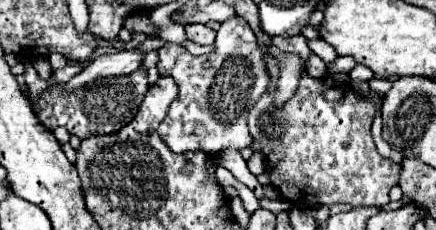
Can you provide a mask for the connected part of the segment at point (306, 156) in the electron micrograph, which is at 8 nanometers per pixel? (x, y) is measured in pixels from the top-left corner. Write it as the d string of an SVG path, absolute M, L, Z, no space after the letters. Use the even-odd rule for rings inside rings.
M266 54L264 62L268 64L268 66L266 66L266 72L268 72L268 76L270 76L270 86L268 86L266 94L252 106L252 110L250 110L250 114L248 114L248 128L250 128L252 138L254 138L254 142L252 142L252 152L264 154L266 168L270 168L270 170L266 170L266 174L270 176L272 186L280 192L280 198L284 198L284 200L288 200L288 202L294 202L294 204L300 204L300 206L320 206L320 204L332 206L332 204L344 202L344 204L352 204L352 206L378 206L378 208L382 208L384 204L388 204L388 202L390 202L388 192L392 190L392 186L398 184L398 176L400 176L402 166L400 166L400 164L394 164L392 160L388 160L388 158L384 158L384 156L380 156L378 150L376 150L376 146L374 146L374 140L372 140L372 134L370 134L370 126L372 126L372 120L374 120L374 114L376 114L376 100L378 100L378 98L362 98L362 96L358 96L350 86L338 86L338 84L336 84L336 86L326 86L324 80L314 80L314 78L310 78L308 74L304 74L304 76L300 78L300 84L298 84L296 94L294 94L284 106L276 108L276 106L274 106L274 92L276 92L278 76L280 76L280 74L278 74L278 70L280 70L280 68L278 68L278 60L276 60L272 54ZM264 112L268 112L270 116L274 116L274 120L278 120L278 122L282 124L282 128L284 128L284 136L282 136L282 138L270 140L270 138L266 138L266 136L262 134L262 130L258 128L258 116L264 114Z

